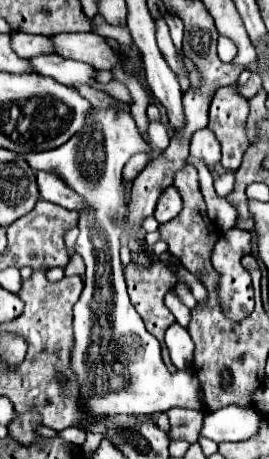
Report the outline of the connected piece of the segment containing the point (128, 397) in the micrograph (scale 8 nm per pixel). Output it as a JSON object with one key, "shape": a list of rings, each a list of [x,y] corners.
{"shape":[[[110,105],[102,109],[92,109],[88,113],[88,119],[68,143],[62,147],[56,147],[52,151],[42,153],[30,153],[26,155],[26,161],[36,171],[56,171],[62,175],[66,185],[74,189],[78,195],[86,197],[86,201],[92,205],[92,209],[80,215],[78,227],[80,235],[76,239],[76,253],[82,255],[86,263],[86,279],[84,279],[84,291],[80,295],[80,301],[74,305],[74,349],[72,349],[72,367],[80,381],[80,393],[82,393],[82,407],[88,415],[156,415],[160,411],[168,411],[172,407],[188,407],[188,409],[204,409],[202,401],[202,389],[194,373],[188,375],[170,375],[166,369],[162,355],[160,355],[160,343],[156,337],[152,337],[142,317],[136,313],[134,305],[128,299],[126,283],[122,275],[122,263],[118,257],[120,251],[120,229],[114,225],[116,219],[120,219],[126,213],[126,201],[124,201],[124,185],[122,185],[122,167],[134,153],[145,152],[151,159],[157,159],[164,151],[150,151],[142,135],[138,133],[138,127],[130,115],[128,109]]]}

